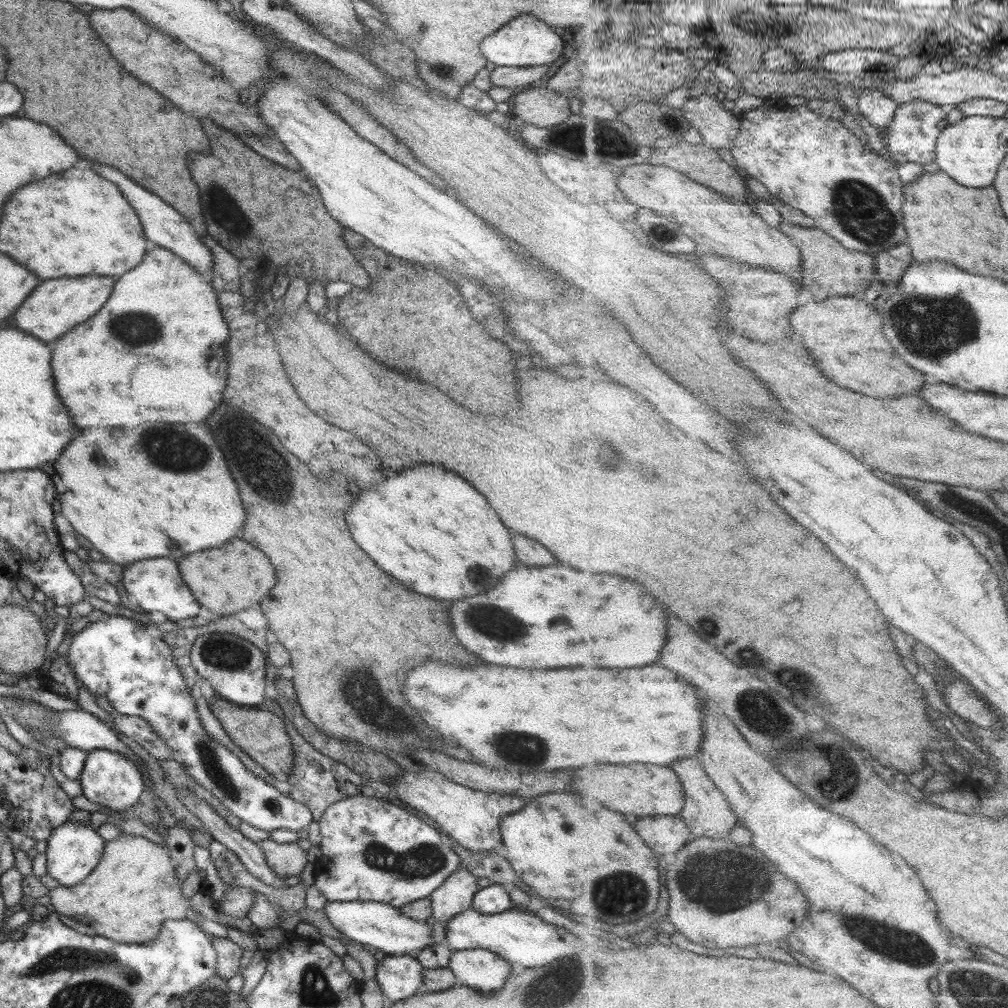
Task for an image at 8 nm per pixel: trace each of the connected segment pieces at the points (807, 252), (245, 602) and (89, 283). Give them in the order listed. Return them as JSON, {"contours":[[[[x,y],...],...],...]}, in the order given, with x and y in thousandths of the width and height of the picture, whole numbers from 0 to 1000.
{"contours":[[[[777,218],[773,226],[788,238],[797,258],[796,284],[806,291],[807,298],[816,300],[828,294],[854,294],[870,274],[869,258],[859,250],[842,248],[832,237],[810,224],[801,225]]],[[[235,534],[213,546],[193,548],[175,558],[179,572],[195,595],[195,599],[219,612],[255,599],[273,579],[273,567],[265,554],[257,546]]],[[[98,274],[45,278],[15,310],[13,313],[15,323],[43,339],[60,336],[71,325],[90,315],[106,300],[113,283],[112,278],[113,275],[98,276]]]]}

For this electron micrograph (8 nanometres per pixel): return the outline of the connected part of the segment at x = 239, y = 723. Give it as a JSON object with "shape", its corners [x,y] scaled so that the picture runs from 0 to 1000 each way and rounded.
{"shape":[[[216,690],[206,694],[208,705],[219,717],[225,730],[244,750],[274,773],[287,773],[291,756],[289,733],[279,711],[267,704],[234,699]]]}

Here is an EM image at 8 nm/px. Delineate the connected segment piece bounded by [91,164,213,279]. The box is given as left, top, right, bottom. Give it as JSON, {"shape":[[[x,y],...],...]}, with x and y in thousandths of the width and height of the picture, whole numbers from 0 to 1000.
{"shape":[[[90,163],[90,169],[94,169],[100,177],[106,177],[108,181],[112,181],[114,185],[118,185],[118,190],[126,196],[126,200],[132,204],[134,212],[139,218],[143,233],[146,237],[153,240],[158,245],[166,247],[180,256],[184,262],[191,265],[202,276],[207,277],[211,264],[211,254],[209,249],[194,234],[190,224],[173,207],[164,202],[162,198],[158,198],[156,194],[148,192],[146,188],[142,188],[140,185],[136,185],[134,181],[130,181],[128,177],[124,177],[122,173],[118,173],[114,167],[108,165],[100,165],[100,163]]]}

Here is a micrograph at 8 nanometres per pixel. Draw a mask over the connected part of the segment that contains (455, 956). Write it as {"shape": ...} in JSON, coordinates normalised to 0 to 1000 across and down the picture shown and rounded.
{"shape":[[[478,939],[454,942],[445,947],[442,958],[454,976],[477,987],[493,986],[501,976],[507,957]]]}

